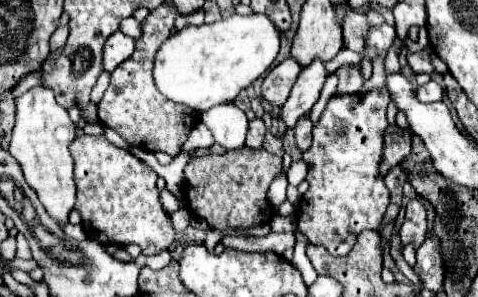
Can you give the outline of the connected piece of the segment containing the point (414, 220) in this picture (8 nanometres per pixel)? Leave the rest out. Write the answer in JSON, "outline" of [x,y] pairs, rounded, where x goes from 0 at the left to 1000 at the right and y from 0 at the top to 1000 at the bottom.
{"outline":[[[858,673],[849,694],[849,734],[837,771],[841,825],[864,822],[872,842],[891,801],[891,700],[879,673]]]}

